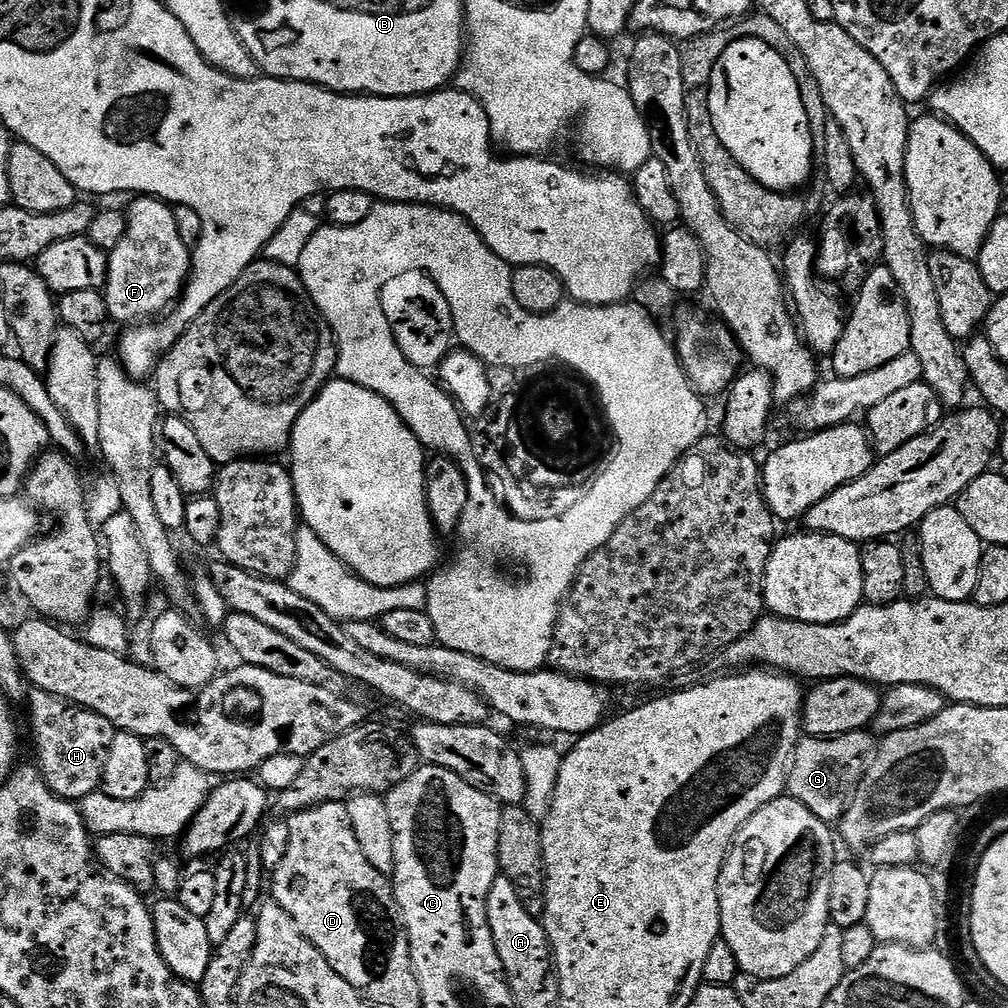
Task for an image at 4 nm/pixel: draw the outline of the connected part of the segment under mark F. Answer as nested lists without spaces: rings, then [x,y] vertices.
[[[141,195],[133,200],[136,201],[126,208],[126,234],[122,234],[122,242],[118,242],[118,246],[114,246],[114,250],[108,253],[108,277],[102,289],[109,317],[123,326],[136,326],[163,317],[183,296],[184,286],[192,271],[192,252],[178,234],[172,208],[165,201],[151,196]]]

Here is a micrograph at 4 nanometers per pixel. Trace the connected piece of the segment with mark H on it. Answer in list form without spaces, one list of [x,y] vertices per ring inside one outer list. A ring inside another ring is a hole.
[[[33,691],[29,695],[29,702],[32,732],[38,736],[36,760],[44,781],[52,792],[64,800],[78,802],[97,791],[116,733],[110,720],[69,704],[67,700],[58,699],[49,692]]]

